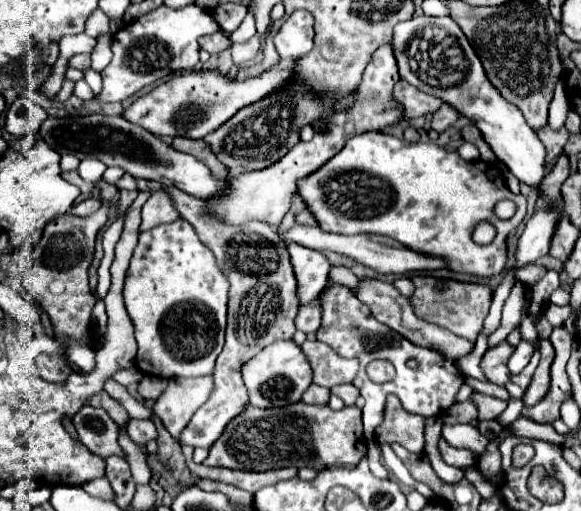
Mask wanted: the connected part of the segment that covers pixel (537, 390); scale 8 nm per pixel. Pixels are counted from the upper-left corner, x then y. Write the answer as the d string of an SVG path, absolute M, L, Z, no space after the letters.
M540 341L540 353L542 353L542 359L540 359L540 365L538 369L534 371L534 377L522 397L524 405L534 405L538 403L546 391L548 391L548 385L550 385L550 365L552 365L552 359L554 359L554 349L550 345L550 341Z

